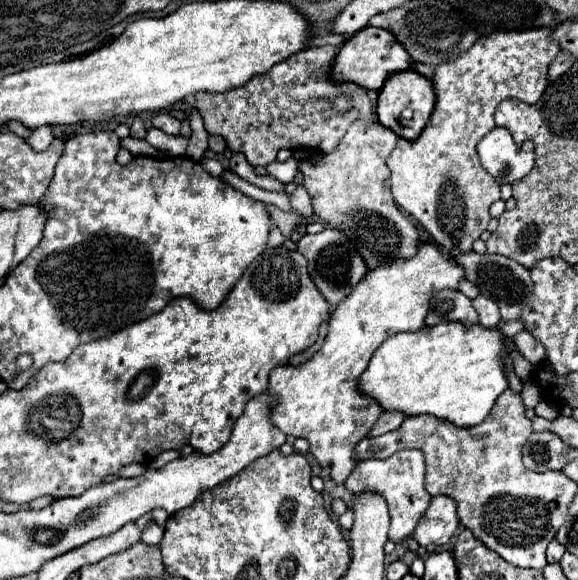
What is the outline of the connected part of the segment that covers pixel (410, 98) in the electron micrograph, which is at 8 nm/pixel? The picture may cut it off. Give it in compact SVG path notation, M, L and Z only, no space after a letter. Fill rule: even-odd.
M408 69L408 71L400 71L400 73L390 75L388 81L382 85L382 89L378 91L376 115L384 127L388 127L396 135L412 141L422 133L424 125L428 123L432 109L434 109L434 103L436 103L436 95L434 95L432 83L424 75ZM404 111L408 111L410 115L404 115Z

